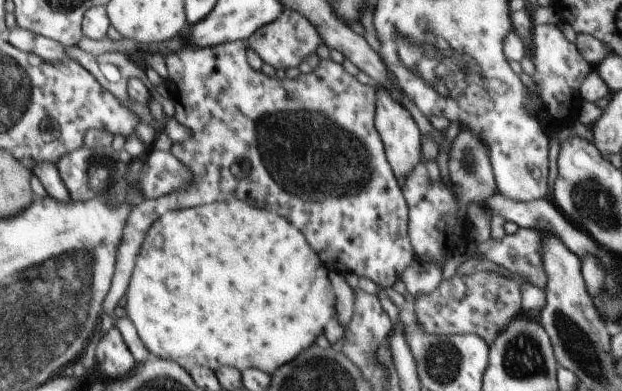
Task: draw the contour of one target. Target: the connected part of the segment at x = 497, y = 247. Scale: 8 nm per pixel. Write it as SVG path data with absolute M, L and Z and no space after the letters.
M519 227L500 242L490 238L477 245L477 252L484 259L518 274L525 282L545 289L547 277L541 262L541 234L535 229Z

